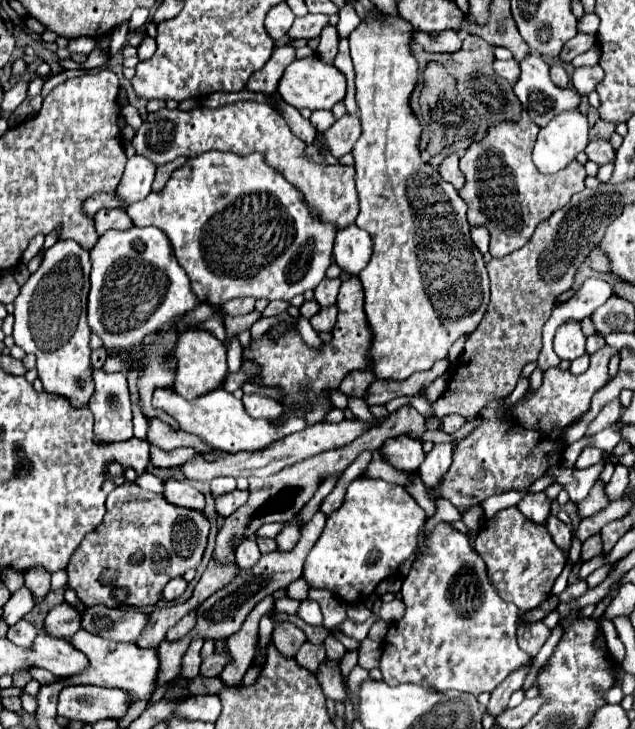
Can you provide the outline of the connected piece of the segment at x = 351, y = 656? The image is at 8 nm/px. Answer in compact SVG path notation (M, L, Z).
M348 651L339 662L339 668L341 671L341 676L345 679L350 671L357 665L358 663L358 651Z

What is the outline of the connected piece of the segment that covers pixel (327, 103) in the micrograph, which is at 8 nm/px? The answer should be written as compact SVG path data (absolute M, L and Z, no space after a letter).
M310 55L304 59L296 59L286 67L286 71L278 83L278 93L282 95L282 99L288 105L292 105L296 109L302 109L302 107L308 107L310 111L332 109L334 103L342 101L346 95L346 79L334 65L324 65L318 59L318 55Z

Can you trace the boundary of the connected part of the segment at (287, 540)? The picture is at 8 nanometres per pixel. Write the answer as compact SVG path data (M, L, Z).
M296 513L294 519L292 521L286 521L284 523L284 529L278 533L278 537L276 537L278 549L280 551L290 551L296 545L298 537L300 537L300 529L302 529L302 523L300 523L300 517Z

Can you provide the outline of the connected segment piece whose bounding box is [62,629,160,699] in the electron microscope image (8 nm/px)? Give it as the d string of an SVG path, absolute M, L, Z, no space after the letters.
M80 629L70 641L76 649L80 649L88 657L90 667L84 673L74 675L72 679L64 681L62 687L70 685L70 683L90 683L90 685L100 685L100 687L124 689L126 693L134 695L136 699L148 699L154 693L154 689L158 687L160 659L156 657L156 649L140 649L136 643L106 641L84 629Z

